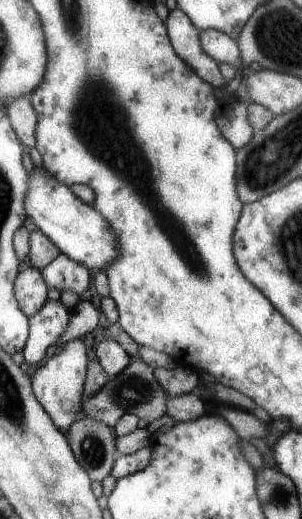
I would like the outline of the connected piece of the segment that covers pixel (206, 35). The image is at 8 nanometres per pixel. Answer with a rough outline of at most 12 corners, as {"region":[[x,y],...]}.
{"region":[[198,33],[202,51],[216,63],[244,71],[237,41],[227,33]]}

